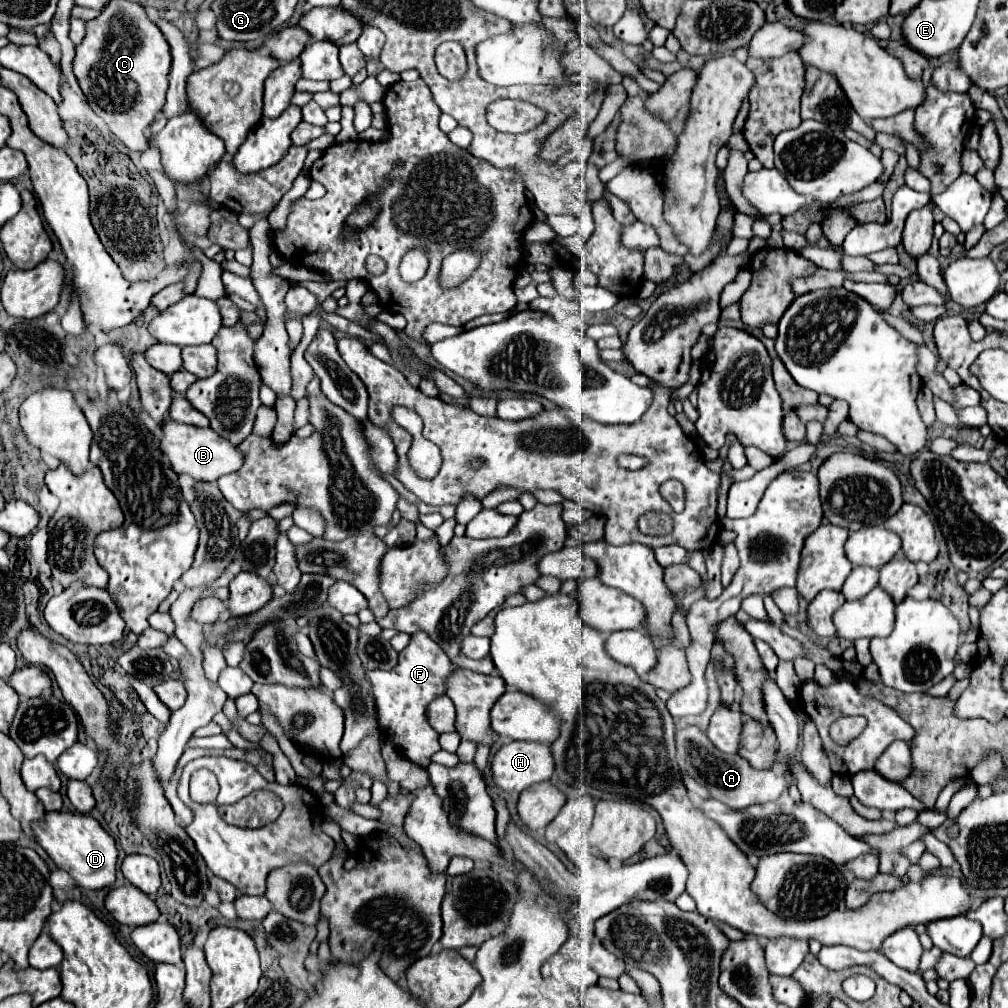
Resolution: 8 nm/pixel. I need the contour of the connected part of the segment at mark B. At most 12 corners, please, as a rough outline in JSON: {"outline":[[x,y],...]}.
{"outline":[[164,419],[160,451],[176,473],[216,481],[242,467],[210,427]]}

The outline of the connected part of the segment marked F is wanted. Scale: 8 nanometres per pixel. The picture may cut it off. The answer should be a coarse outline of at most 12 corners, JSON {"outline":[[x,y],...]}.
{"outline":[[426,631],[366,671],[378,725],[408,761],[440,751],[426,707],[456,667]]}

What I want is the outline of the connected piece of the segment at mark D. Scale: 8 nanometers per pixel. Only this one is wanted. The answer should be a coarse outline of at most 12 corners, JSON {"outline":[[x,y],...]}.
{"outline":[[56,811],[32,829],[80,887],[116,881],[116,843],[94,817]]}

